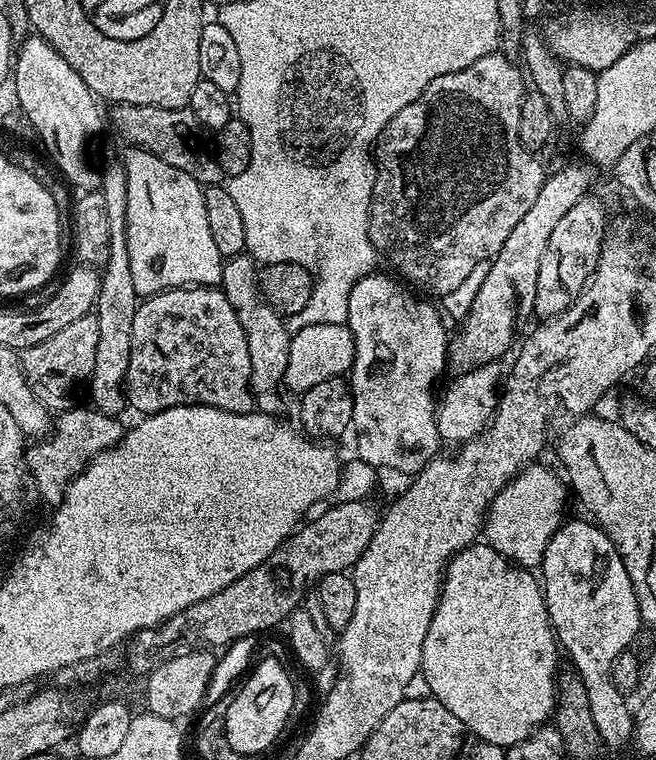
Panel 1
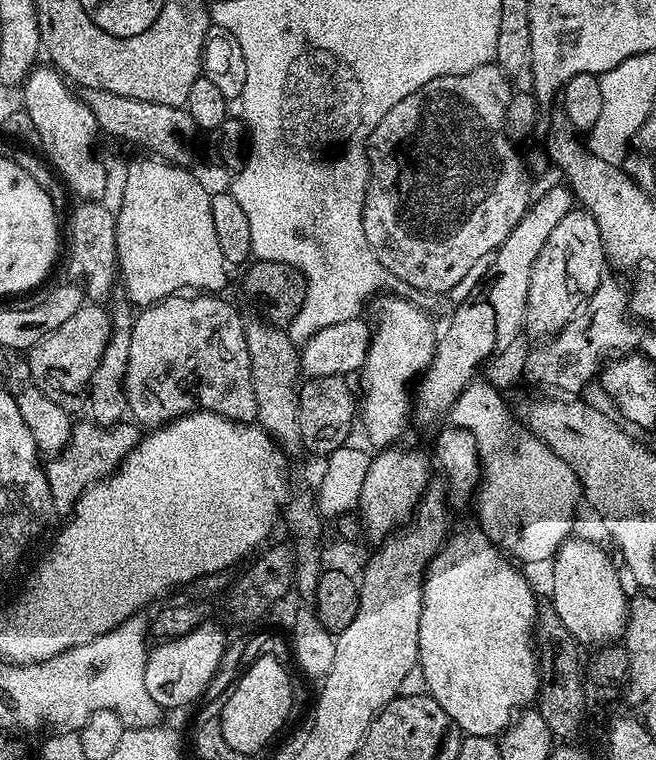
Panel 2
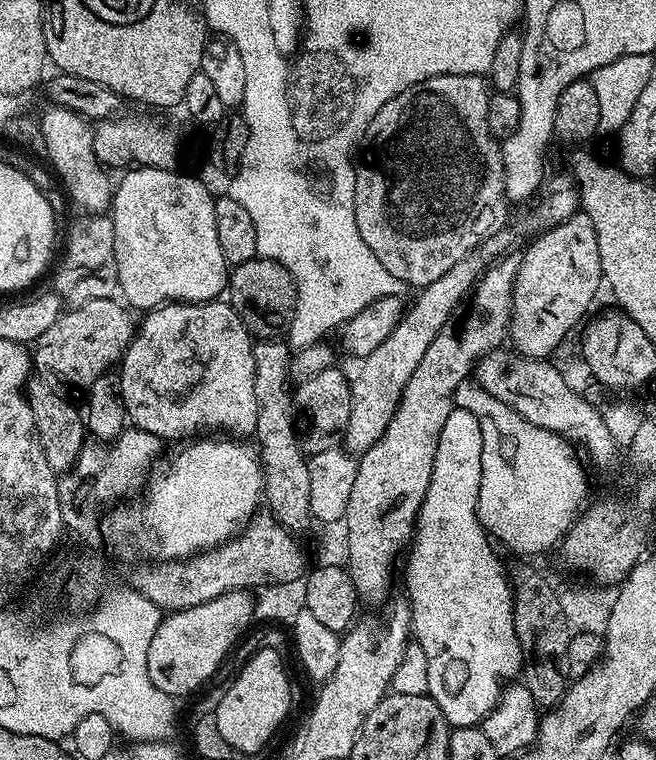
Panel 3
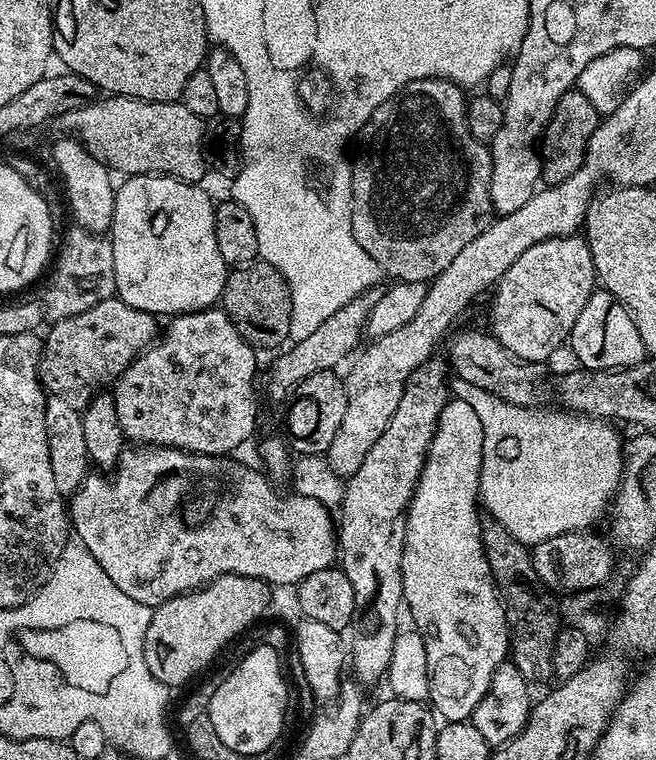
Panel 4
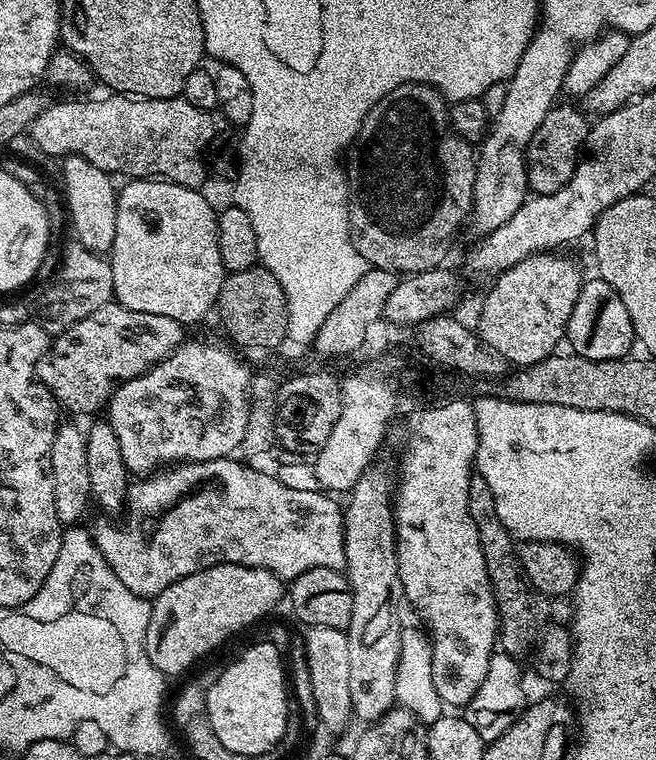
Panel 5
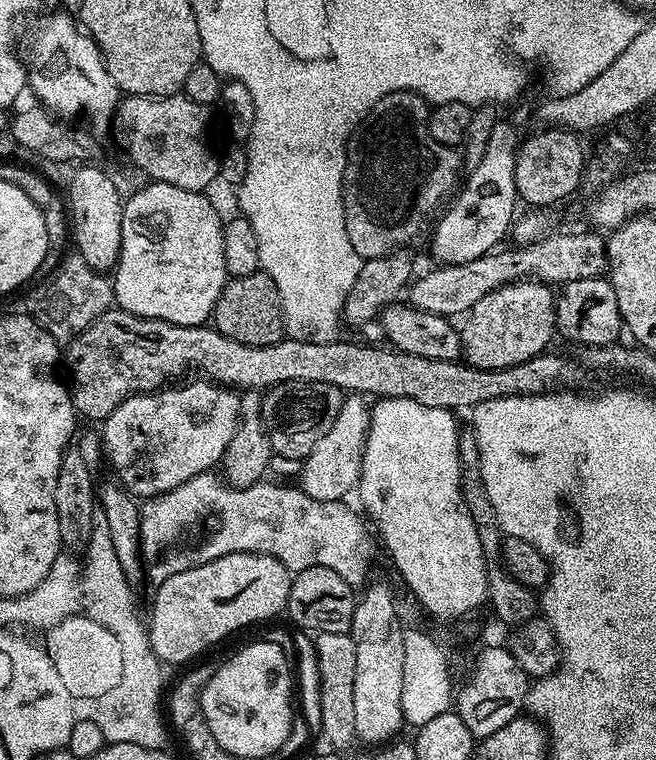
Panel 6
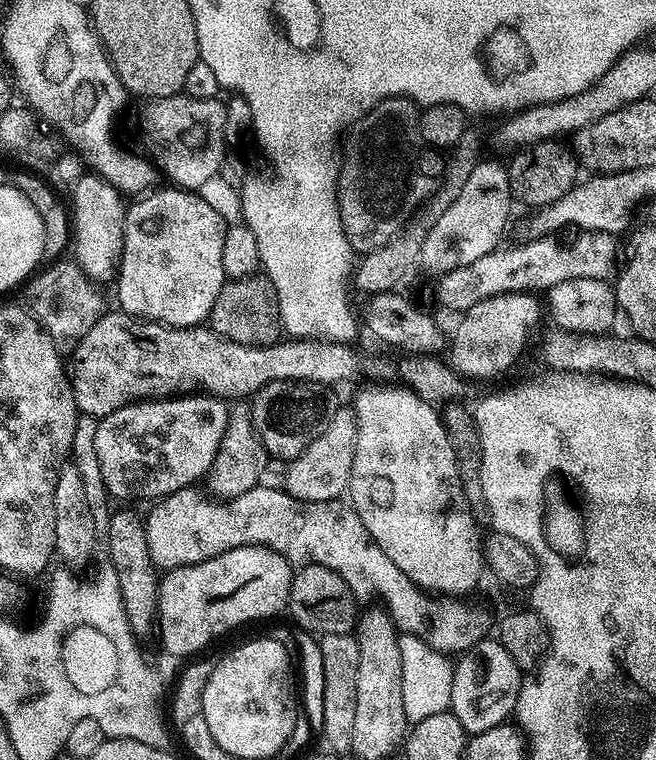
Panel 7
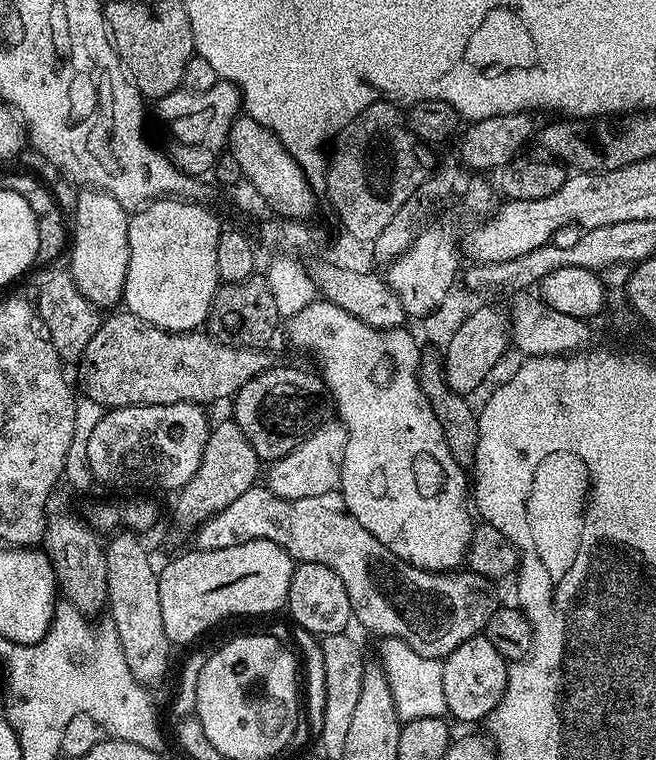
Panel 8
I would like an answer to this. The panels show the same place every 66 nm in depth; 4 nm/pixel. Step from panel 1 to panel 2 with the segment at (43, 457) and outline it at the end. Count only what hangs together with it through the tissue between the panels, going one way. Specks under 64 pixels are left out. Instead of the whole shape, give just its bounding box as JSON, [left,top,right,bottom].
[44,419,141,514]

